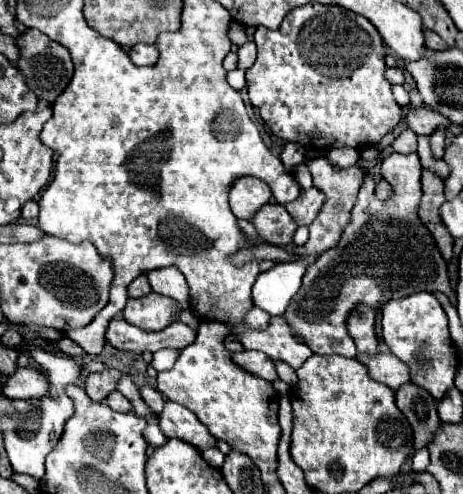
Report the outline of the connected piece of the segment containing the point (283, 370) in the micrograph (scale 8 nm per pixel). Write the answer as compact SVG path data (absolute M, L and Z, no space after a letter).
M276 362L276 370L278 370L278 376L280 376L282 382L286 382L290 388L296 386L296 382L298 382L296 372L294 372L288 364L284 364L284 362Z

